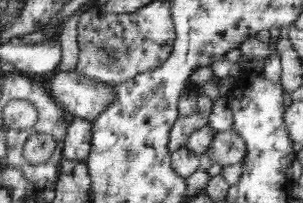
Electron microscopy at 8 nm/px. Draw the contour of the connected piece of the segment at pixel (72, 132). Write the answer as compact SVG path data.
M72 117L66 126L63 144L63 158L86 160L92 146L92 123L80 117Z

